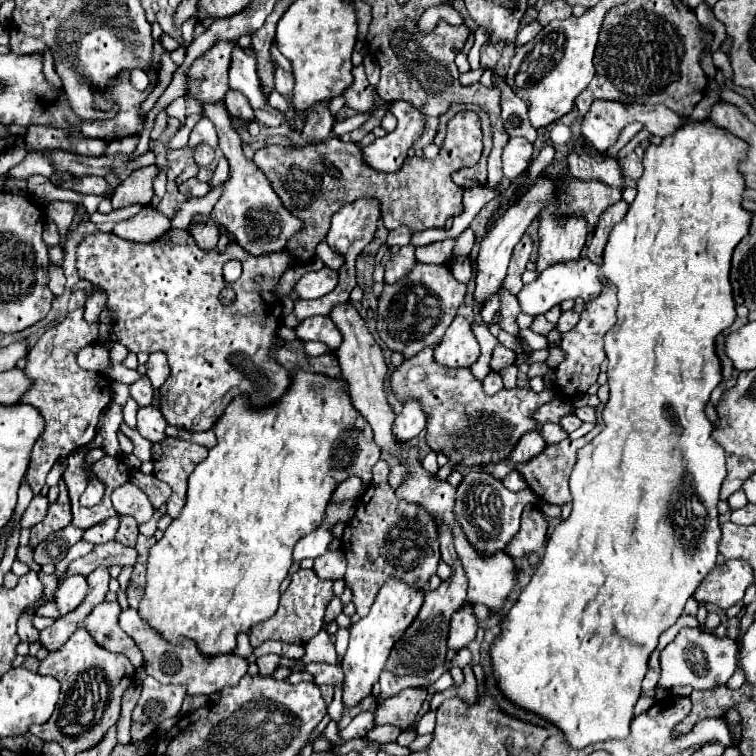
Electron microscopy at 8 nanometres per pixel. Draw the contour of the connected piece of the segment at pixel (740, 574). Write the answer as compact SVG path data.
M727 560L723 566L715 566L695 590L697 602L715 602L723 610L743 600L745 588L753 584L753 570L745 560Z

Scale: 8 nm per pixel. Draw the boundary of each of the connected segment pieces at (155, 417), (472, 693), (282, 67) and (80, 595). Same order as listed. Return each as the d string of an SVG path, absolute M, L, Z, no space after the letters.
M149 406L149 408L137 410L137 430L139 430L139 434L143 438L147 438L153 444L157 444L157 442L167 438L165 428L167 428L167 420L163 418L159 408Z
M467 664L463 668L463 672L465 672L465 684L459 688L457 696L463 698L467 704L471 704L471 702L477 700L477 680L475 680L475 674L473 674L471 664Z
M277 46L271 48L271 54L273 54L273 60L277 62L275 88L279 94L285 96L285 100L289 100L289 92L293 92L293 66L289 64L289 60L285 60L285 56L281 56Z
M69 576L61 588L57 590L57 596L55 596L55 602L59 606L59 612L61 616L63 614L69 614L71 610L75 610L87 596L87 590L89 590L89 584L87 584L87 576Z

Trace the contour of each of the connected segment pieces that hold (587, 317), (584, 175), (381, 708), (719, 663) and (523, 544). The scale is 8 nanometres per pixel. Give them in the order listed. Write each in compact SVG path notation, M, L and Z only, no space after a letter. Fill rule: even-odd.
M605 288L601 292L599 298L595 298L593 302L589 302L585 306L585 310L581 312L581 320L579 324L573 328L573 332L565 332L563 334L563 342L561 348L565 350L565 362L561 362L557 366L557 384L555 384L555 392L559 394L567 394L567 396L579 396L585 394L587 388L591 384L597 382L599 376L599 366L605 360L605 350L603 350L603 336L605 332L615 324L617 316L617 296L615 296L615 288Z
M585 144L569 154L569 174L577 180L599 180L613 188L623 188L623 176L619 170L617 156L608 157L607 152L598 151L597 158L591 158L583 150Z
M409 688L399 692L397 696L387 698L375 710L375 726L393 724L403 730L409 728L415 722L417 712L421 710L425 700L427 700L427 688Z
M683 628L673 642L661 650L661 678L659 686L671 690L673 686L693 686L695 690L717 688L737 670L737 642L731 638L717 638L701 628Z
M527 504L521 516L521 528L517 536L505 546L505 554L513 558L523 558L525 554L537 552L547 540L547 516L535 506Z

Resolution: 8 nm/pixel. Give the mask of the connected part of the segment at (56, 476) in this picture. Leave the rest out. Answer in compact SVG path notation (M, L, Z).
M59 460L59 462L51 468L51 472L49 472L49 476L47 476L47 486L57 486L59 480L61 480L61 476L63 476L63 472L65 472L65 468L67 468L67 460Z

